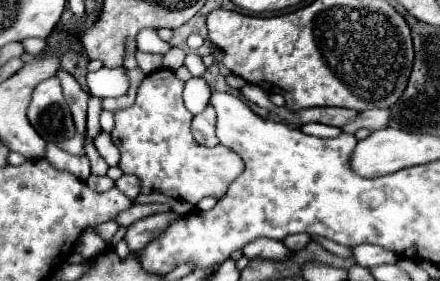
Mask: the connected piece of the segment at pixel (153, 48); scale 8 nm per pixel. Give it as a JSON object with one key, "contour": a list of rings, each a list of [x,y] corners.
{"contour":[[[141,29],[137,33],[137,49],[145,51],[145,53],[165,53],[167,49],[171,49],[169,43],[161,41],[155,29]]]}

